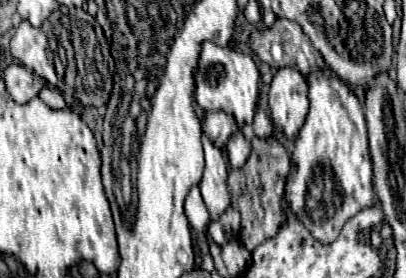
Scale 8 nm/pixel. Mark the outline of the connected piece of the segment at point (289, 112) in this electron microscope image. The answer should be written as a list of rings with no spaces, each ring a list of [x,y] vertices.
[[[285,67],[279,69],[277,75],[271,81],[269,89],[269,107],[271,107],[271,117],[273,121],[283,129],[283,135],[287,139],[295,139],[299,129],[303,127],[305,115],[309,111],[309,97],[307,97],[307,81],[295,67]]]

